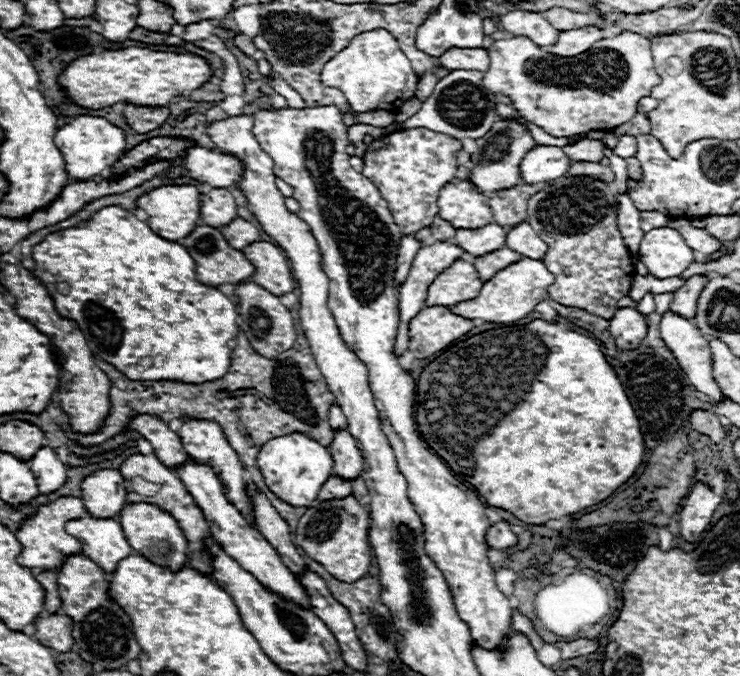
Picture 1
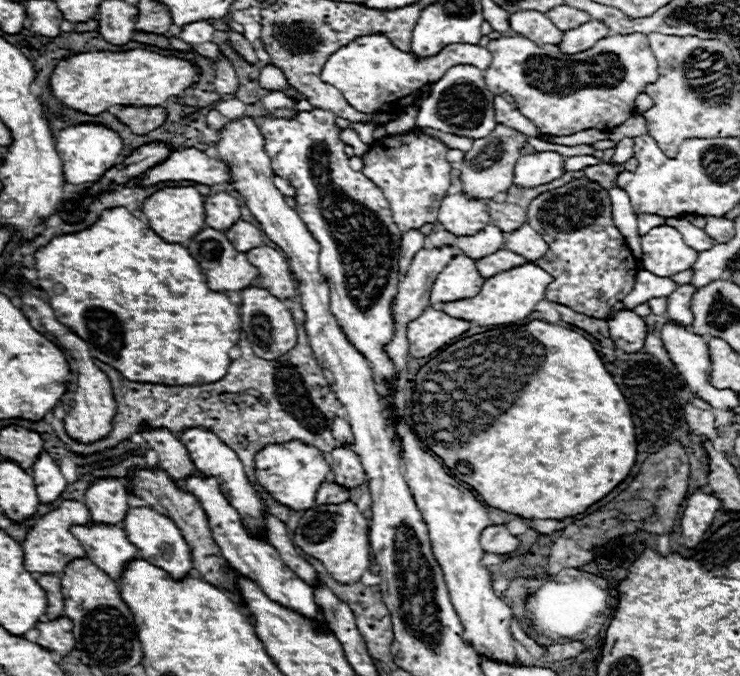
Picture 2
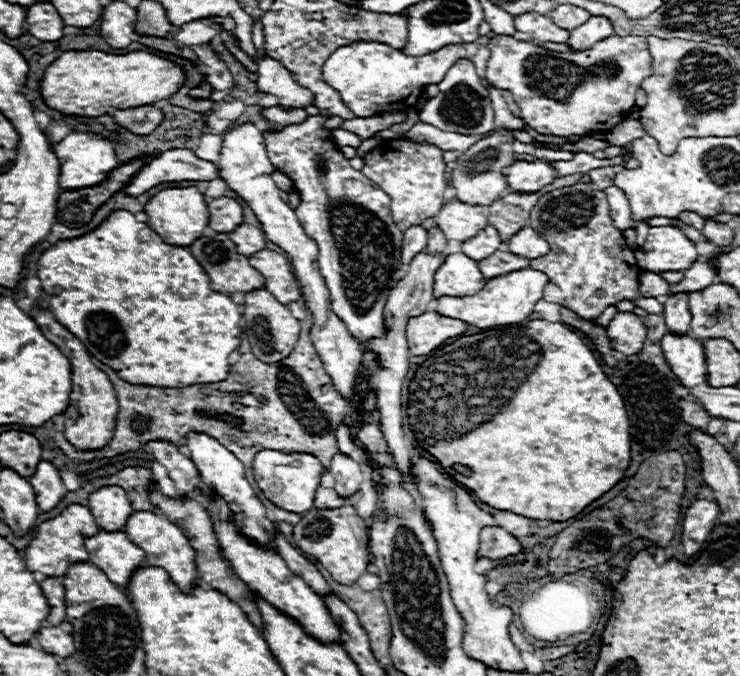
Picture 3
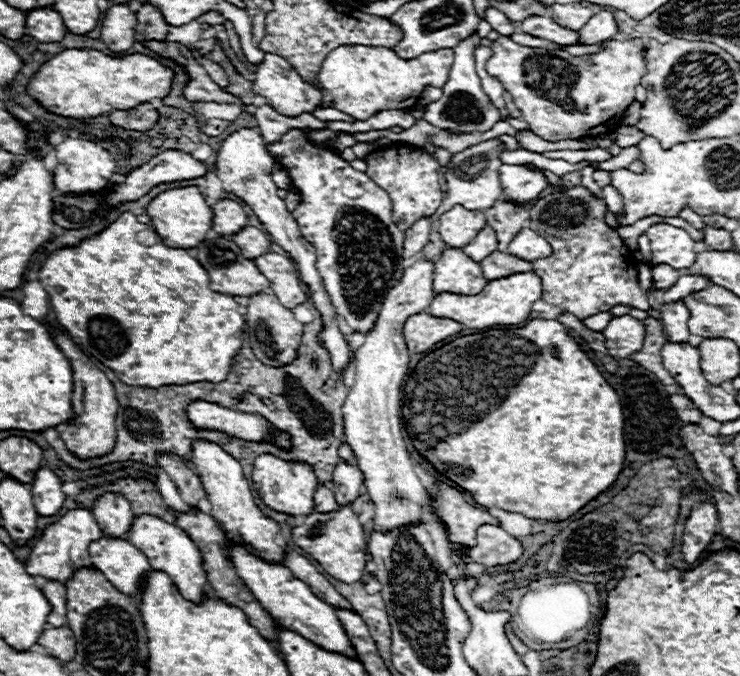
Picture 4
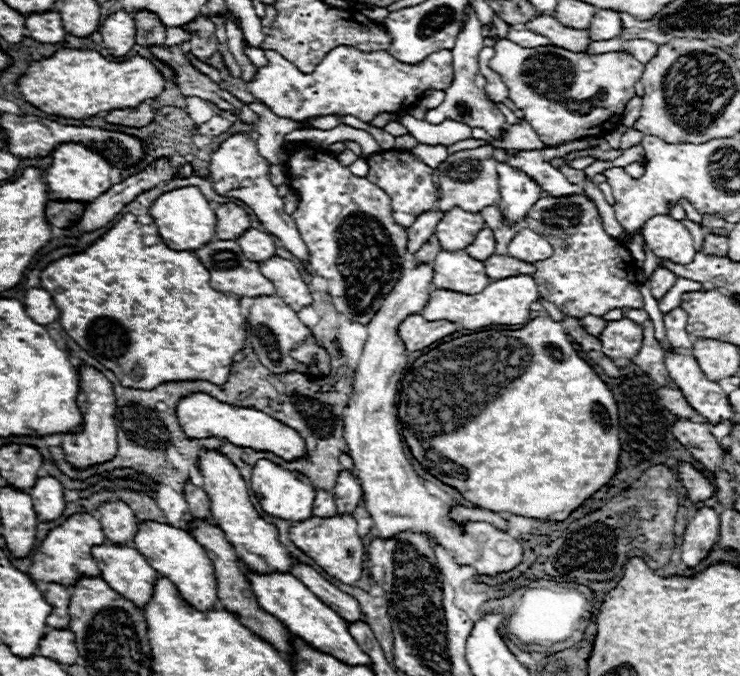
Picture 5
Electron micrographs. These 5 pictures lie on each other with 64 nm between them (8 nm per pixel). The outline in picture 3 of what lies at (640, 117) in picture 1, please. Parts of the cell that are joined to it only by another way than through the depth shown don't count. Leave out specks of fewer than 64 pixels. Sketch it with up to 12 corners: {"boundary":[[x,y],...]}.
{"boundary":[[626,118],[606,132],[612,146],[644,136],[640,120]]}

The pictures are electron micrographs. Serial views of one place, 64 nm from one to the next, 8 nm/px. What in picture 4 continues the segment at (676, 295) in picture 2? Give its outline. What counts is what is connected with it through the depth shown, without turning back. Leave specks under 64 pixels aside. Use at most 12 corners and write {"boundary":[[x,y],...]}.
{"boundary":[[684,300],[660,308],[668,338],[688,342],[690,312]]}

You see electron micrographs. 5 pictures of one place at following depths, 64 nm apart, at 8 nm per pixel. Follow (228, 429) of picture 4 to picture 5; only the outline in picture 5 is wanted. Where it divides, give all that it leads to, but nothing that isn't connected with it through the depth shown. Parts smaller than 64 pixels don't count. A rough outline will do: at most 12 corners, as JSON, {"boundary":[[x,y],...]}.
{"boundary":[[186,396],[178,420],[190,438],[222,436],[284,460],[302,438],[260,410]]}

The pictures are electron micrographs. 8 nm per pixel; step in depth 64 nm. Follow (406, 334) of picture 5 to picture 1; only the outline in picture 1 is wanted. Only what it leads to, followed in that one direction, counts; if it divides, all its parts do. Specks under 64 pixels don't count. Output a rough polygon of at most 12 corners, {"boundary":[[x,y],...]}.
{"boundary":[[444,306],[410,322],[410,350],[428,358],[468,334],[472,320]]}

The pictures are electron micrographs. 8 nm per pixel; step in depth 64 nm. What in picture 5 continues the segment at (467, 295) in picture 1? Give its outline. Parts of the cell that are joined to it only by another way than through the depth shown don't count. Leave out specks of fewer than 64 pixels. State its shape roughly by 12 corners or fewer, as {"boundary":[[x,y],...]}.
{"boundary":[[442,250],[434,288],[478,294],[490,282],[480,260]]}

